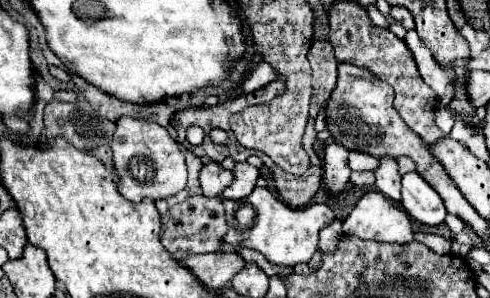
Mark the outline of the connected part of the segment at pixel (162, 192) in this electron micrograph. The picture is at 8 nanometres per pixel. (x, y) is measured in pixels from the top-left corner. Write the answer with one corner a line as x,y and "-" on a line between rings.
120,117
116,121
116,131
112,139
112,153
114,153
114,167
120,177
118,191
130,201
142,199
166,199
176,195
186,187
186,165
184,155
178,143
170,137
170,133
154,123
142,121
132,117

